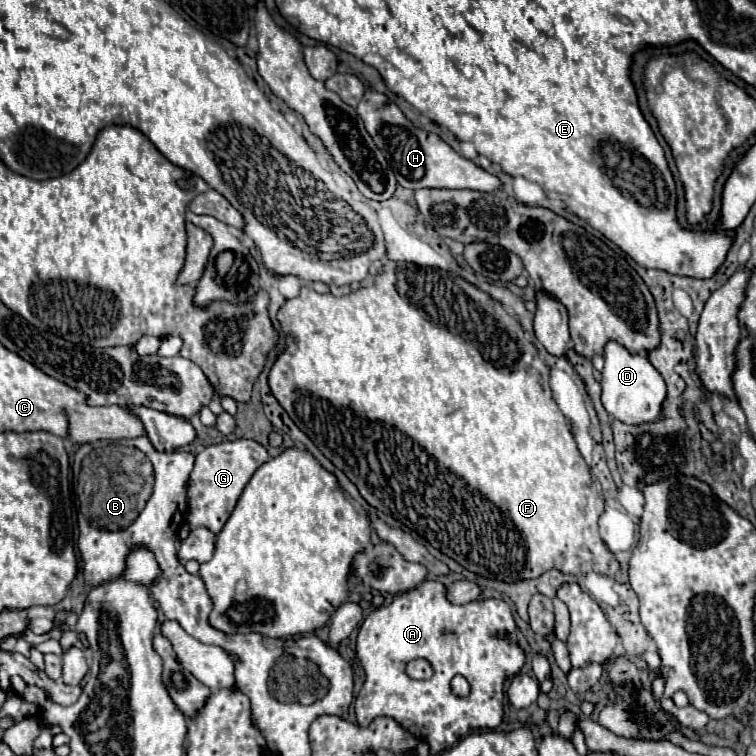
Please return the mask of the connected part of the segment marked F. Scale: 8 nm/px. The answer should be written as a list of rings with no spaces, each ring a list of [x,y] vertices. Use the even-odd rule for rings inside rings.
[[[388,262],[388,264],[382,268],[382,272],[380,272],[380,276],[376,278],[376,284],[374,284],[372,288],[358,288],[358,290],[350,292],[348,296],[342,296],[342,298],[334,298],[332,294],[318,294],[318,292],[314,292],[312,288],[302,288],[302,290],[300,290],[300,296],[298,296],[298,298],[292,298],[292,300],[286,300],[286,304],[284,304],[284,306],[280,308],[280,312],[278,312],[280,326],[282,326],[282,330],[286,332],[286,350],[278,356],[278,360],[276,360],[276,364],[272,366],[270,376],[268,376],[272,394],[276,396],[276,400],[280,402],[280,406],[288,412],[288,416],[296,422],[296,426],[310,436],[310,440],[318,446],[318,450],[320,450],[328,460],[332,460],[332,464],[334,464],[336,468],[340,468],[340,470],[358,486],[362,498],[364,498],[370,506],[374,506],[376,510],[392,516],[394,520],[402,522],[404,526],[408,526],[412,532],[416,532],[418,536],[422,536],[424,540],[428,540],[436,550],[440,550],[440,552],[446,554],[448,558],[456,560],[456,562],[458,562],[460,566],[464,566],[466,570],[470,570],[470,572],[474,572],[474,574],[480,574],[480,576],[484,576],[484,578],[500,580],[500,582],[532,580],[532,578],[538,578],[538,576],[542,576],[544,572],[554,570],[554,568],[560,570],[562,574],[570,574],[570,576],[576,576],[576,574],[586,576],[588,572],[596,572],[596,574],[604,574],[604,576],[608,576],[608,578],[614,578],[614,576],[620,572],[620,564],[618,564],[618,560],[614,558],[614,554],[604,546],[602,538],[598,536],[598,520],[600,520],[602,512],[604,512],[604,500],[602,500],[602,496],[600,496],[600,492],[598,492],[596,482],[594,482],[592,476],[590,476],[590,470],[588,470],[584,458],[582,458],[580,452],[576,450],[576,442],[574,442],[574,438],[572,438],[572,434],[570,434],[570,428],[568,428],[566,418],[560,416],[560,410],[558,410],[558,406],[556,406],[556,402],[554,402],[554,396],[552,396],[552,390],[550,390],[550,384],[548,384],[548,382],[550,382],[550,368],[538,358],[538,350],[534,348],[532,342],[528,342],[528,340],[524,338],[522,326],[516,322],[514,316],[510,316],[510,314],[502,308],[502,304],[500,304],[498,300],[490,298],[486,292],[470,286],[466,280],[454,276],[452,272],[448,274],[448,272],[450,272],[448,268],[430,270],[430,268],[420,268],[420,266],[416,266],[416,264],[406,264],[406,262]],[[436,274],[448,274],[448,278],[444,276],[444,280],[440,282],[440,286],[444,286],[444,284],[448,286],[448,308],[440,308],[440,306],[436,304],[436,302],[438,302],[436,298],[440,298],[440,296],[436,296],[434,290],[432,290]],[[422,308],[440,308],[440,316],[434,320],[434,318],[428,316],[428,312],[422,310]]]

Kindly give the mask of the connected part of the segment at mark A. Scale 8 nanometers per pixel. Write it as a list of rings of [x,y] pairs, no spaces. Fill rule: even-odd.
[[[422,582],[414,590],[398,594],[390,604],[372,610],[362,622],[356,642],[356,654],[366,672],[366,682],[354,702],[358,724],[368,726],[376,716],[390,716],[414,738],[422,738],[430,746],[430,754],[444,752],[474,730],[498,728],[504,714],[504,682],[508,676],[516,676],[524,666],[524,652],[520,646],[512,638],[496,638],[494,634],[498,630],[506,630],[506,634],[516,630],[512,610],[504,600],[490,598],[456,606],[446,600],[444,584],[440,582]],[[416,658],[428,660],[434,668],[434,676],[430,680],[412,680],[406,674],[406,664]],[[456,674],[470,682],[470,694],[466,698],[458,698],[450,690],[450,682]]]

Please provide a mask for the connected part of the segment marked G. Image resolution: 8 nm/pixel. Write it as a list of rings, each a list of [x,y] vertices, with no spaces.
[[[254,440],[220,442],[204,448],[196,456],[196,464],[188,480],[188,522],[192,528],[208,528],[212,534],[218,534],[230,518],[244,486],[256,468],[260,468],[268,458],[266,448]]]

